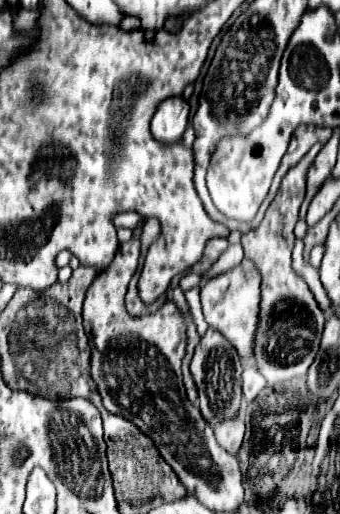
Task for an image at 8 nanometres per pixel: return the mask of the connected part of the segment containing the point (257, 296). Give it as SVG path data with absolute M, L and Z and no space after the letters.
M243 259L241 265L203 281L201 303L203 303L203 315L209 327L217 329L223 337L227 337L229 343L237 349L237 353L243 359L251 359L255 333L259 327L259 303L261 303L261 275L255 263Z

